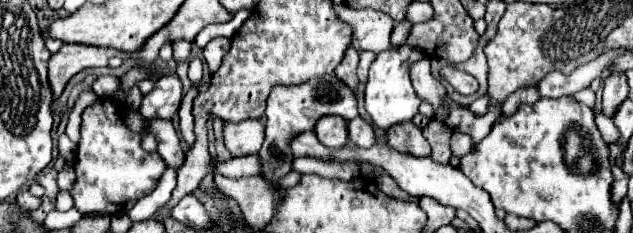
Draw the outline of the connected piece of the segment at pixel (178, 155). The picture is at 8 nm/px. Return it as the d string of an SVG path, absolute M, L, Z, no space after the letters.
M146 120L146 132L156 136L158 154L172 168L180 168L184 164L184 152L180 148L180 136L172 124L172 120Z

